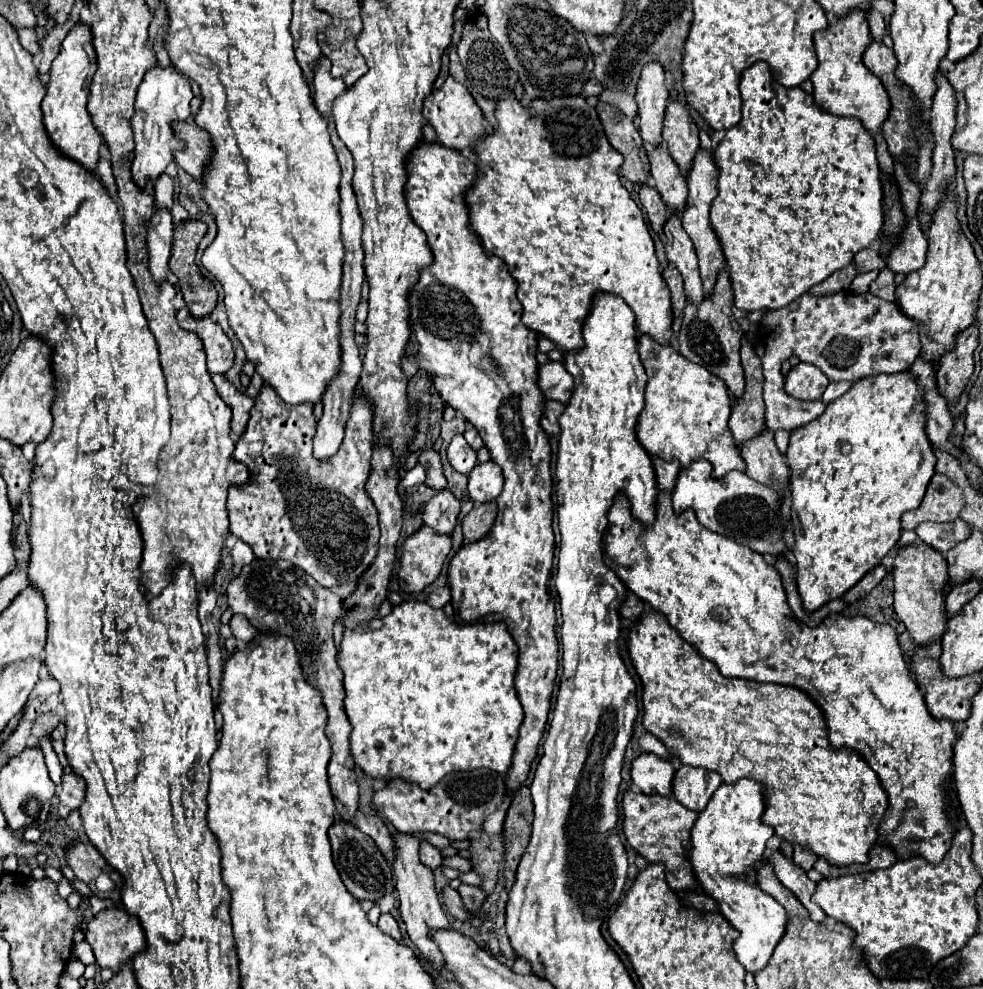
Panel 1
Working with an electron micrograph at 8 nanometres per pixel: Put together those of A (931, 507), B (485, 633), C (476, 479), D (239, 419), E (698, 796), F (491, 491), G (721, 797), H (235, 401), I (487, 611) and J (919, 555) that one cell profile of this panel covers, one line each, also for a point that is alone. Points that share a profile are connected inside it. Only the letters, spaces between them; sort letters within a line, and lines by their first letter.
A
B
C F
D H
E
G
I
J

